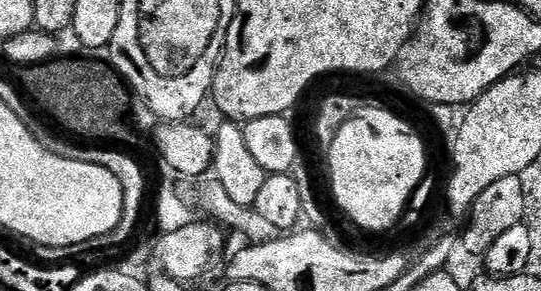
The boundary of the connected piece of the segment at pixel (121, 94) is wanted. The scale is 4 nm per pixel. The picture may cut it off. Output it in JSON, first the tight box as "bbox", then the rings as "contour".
{"bbox":[20,57,133,145],"contour":[[[57,57],[52,61],[26,66],[22,70],[25,72],[21,75],[20,86],[24,94],[30,100],[33,98],[59,126],[89,139],[85,141],[108,141],[113,145],[125,145],[121,143],[127,142],[133,135],[133,127],[129,124],[130,88],[108,62],[96,63],[93,60],[96,58],[85,58],[89,59]]]}

